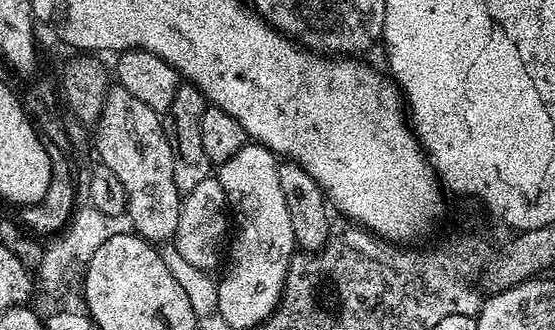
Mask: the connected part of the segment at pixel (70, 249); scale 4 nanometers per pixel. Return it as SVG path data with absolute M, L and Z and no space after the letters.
M84 178L75 189L75 209L73 211L72 217L67 225L67 228L63 231L60 231L54 235L51 235L47 242L48 244L44 248L42 258L40 260L40 276L38 272L38 278L40 278L44 285L46 286L58 286L63 280L66 272L73 266L74 263L83 265L86 261L89 261L89 258L95 254L96 248L100 246L106 239L111 239L112 236L118 234L127 234L132 229L130 215L126 212L114 215L106 215L106 213L100 211L98 207L95 206L94 202L91 200L92 188L94 184L89 178Z

